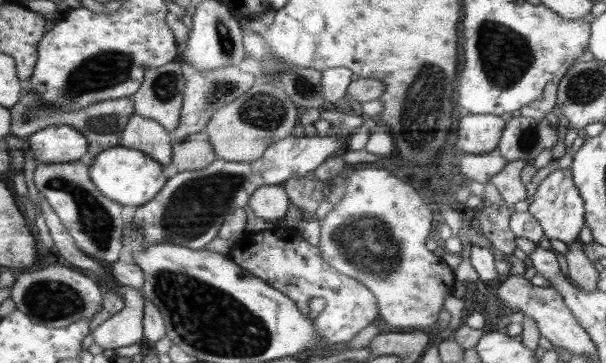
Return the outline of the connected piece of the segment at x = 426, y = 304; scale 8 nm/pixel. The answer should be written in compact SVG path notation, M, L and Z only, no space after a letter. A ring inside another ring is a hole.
M365 168L351 173L345 179L345 189L339 202L325 214L320 223L319 253L325 263L335 271L363 283L379 303L379 315L389 327L399 329L425 329L439 322L445 297L453 295L455 275L451 267L425 246L431 233L431 225L437 217L434 206L422 200L419 192L403 183L387 169Z

